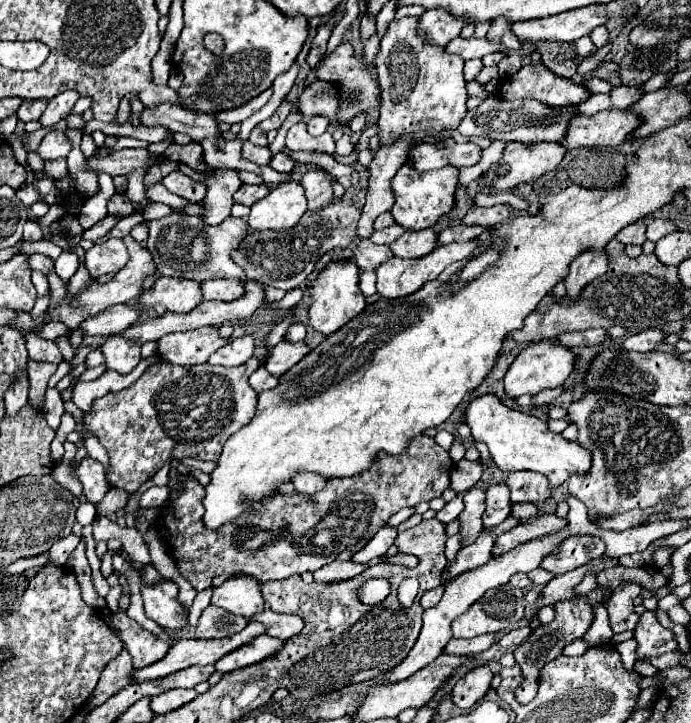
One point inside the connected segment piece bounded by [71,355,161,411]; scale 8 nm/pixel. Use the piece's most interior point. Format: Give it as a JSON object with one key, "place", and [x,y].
{"place":[84,393]}

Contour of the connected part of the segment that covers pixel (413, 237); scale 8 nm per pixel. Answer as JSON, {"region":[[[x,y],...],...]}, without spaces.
{"region":[[[431,229],[425,231],[405,231],[397,241],[391,243],[391,251],[397,257],[405,259],[421,259],[429,255],[433,249],[437,249],[437,233]]]}

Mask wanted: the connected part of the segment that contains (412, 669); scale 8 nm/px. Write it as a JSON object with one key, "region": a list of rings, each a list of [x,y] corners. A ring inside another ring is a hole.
{"region":[[[545,535],[545,537],[539,537],[539,539],[531,539],[529,543],[521,543],[519,547],[515,547],[513,551],[509,551],[507,555],[501,555],[501,557],[493,557],[489,559],[487,565],[483,567],[477,567],[473,571],[467,571],[465,575],[459,575],[457,579],[453,579],[447,587],[445,587],[445,593],[443,593],[443,599],[427,609],[423,613],[423,629],[419,633],[419,639],[415,643],[415,647],[409,651],[409,655],[397,665],[393,667],[393,671],[387,671],[383,675],[383,679],[377,679],[375,685],[379,687],[385,687],[389,683],[397,683],[397,681],[403,681],[407,677],[411,677],[413,673],[417,673],[419,669],[423,669],[425,665],[433,663],[445,649],[445,645],[449,643],[449,639],[453,637],[451,635],[451,623],[455,617],[459,617],[463,611],[467,611],[471,607],[471,603],[475,603],[487,589],[493,589],[493,587],[499,587],[499,585],[505,585],[509,583],[509,579],[515,575],[515,573],[531,573],[533,569],[537,569],[541,565],[541,559],[545,559],[545,555],[551,555],[557,545],[567,539],[569,535]]]}

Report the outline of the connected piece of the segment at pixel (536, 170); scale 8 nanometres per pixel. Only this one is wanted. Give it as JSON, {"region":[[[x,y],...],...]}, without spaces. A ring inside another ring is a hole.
{"region":[[[507,143],[501,159],[483,173],[485,187],[497,187],[501,191],[513,189],[529,179],[537,179],[543,173],[553,171],[565,155],[565,147],[559,143]]]}

